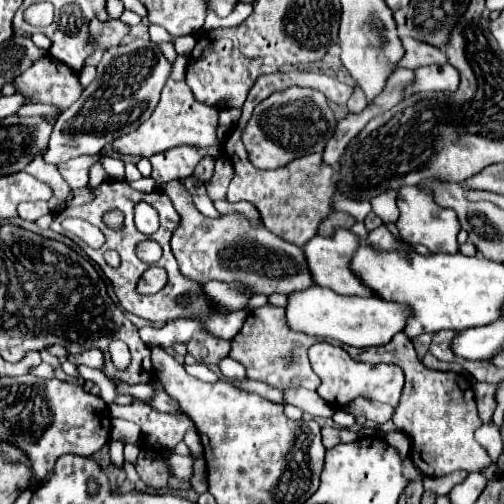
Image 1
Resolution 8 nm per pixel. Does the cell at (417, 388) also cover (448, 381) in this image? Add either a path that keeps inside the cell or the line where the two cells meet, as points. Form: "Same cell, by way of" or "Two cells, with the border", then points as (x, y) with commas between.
Same cell, by way of (431, 376)

